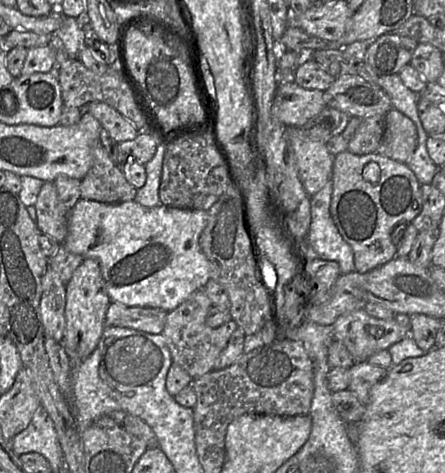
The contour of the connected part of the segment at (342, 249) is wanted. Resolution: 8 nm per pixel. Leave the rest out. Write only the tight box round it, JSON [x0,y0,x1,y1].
[304,181,355,274]

